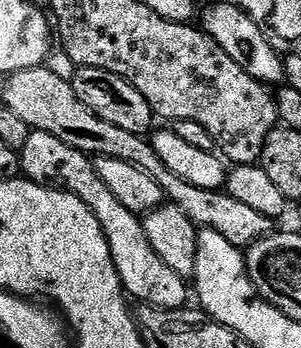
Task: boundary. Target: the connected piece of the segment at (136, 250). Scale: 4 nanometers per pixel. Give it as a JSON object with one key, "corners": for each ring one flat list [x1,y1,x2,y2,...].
{"corners":[[30,131,27,143,21,153,21,176,32,184,44,184,51,188,59,188,62,192,75,194,99,218,99,226,107,238,107,246,111,246,111,258,115,262,115,270,119,274,121,284,126,293,134,301,152,308,183,308,190,303,191,288,186,277,175,274,155,249,147,242,147,234,141,225,142,217,138,213,127,210,107,190,103,178,99,178,96,163,85,152,75,146,67,146,67,142,59,142,55,134]]}

